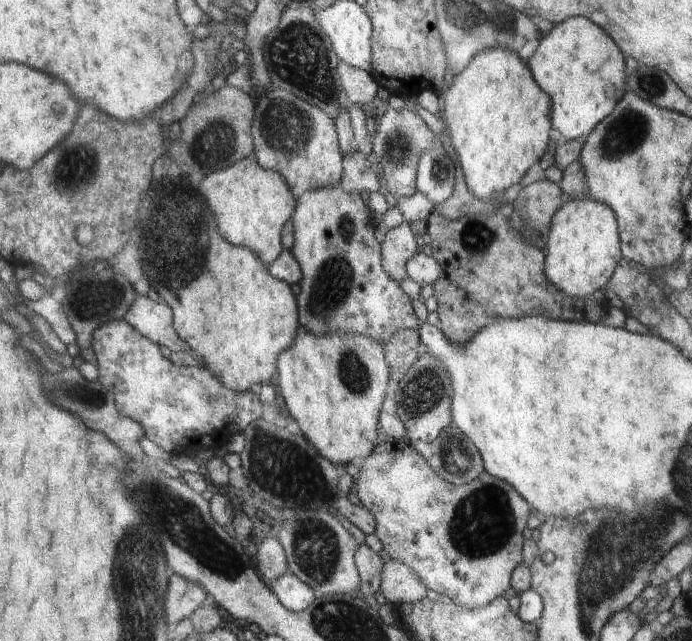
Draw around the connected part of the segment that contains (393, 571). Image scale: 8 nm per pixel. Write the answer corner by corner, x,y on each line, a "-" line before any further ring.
390,558
385,564
381,589
388,602
397,607
422,600
428,588
412,568

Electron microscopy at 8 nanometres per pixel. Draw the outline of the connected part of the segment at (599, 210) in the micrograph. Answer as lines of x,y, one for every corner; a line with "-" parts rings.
566,199
560,210
552,217
550,232
548,235
548,254
546,254
546,274
550,274
550,282
558,286
560,290
566,290
566,294
574,294
576,297
586,298
604,288
606,282
612,280
612,272
616,272
616,264
622,258
620,246
618,246
618,228
614,214
608,206
600,202
592,202
586,199

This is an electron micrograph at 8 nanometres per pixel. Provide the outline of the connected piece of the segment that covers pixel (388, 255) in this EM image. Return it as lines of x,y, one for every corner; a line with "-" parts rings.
404,221
400,227
389,232
382,242
382,258
384,259
385,270
394,281
400,282
409,277
408,262
416,256
416,242
414,234
410,232
408,223

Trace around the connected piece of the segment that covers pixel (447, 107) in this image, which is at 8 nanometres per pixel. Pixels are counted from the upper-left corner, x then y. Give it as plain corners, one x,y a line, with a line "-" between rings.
502,48
482,52
456,78
450,74
442,108
454,138
450,142
458,152
457,162
478,198
492,201
510,197
526,170
548,148
550,96
540,90
528,66
514,52

